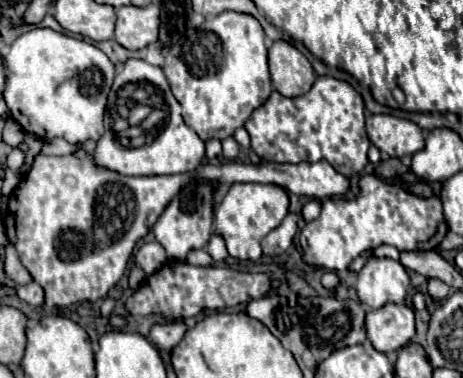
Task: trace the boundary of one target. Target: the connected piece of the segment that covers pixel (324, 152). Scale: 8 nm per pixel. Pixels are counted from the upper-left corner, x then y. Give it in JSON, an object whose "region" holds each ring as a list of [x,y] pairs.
{"region":[[[318,76],[314,86],[310,88],[308,94],[298,96],[298,98],[286,98],[280,92],[272,92],[268,100],[252,112],[244,128],[250,134],[250,148],[264,160],[264,162],[318,162],[318,160],[328,160],[332,168],[344,176],[356,176],[364,170],[368,164],[368,148],[370,140],[364,130],[364,102],[362,96],[342,80],[336,80],[332,76]]]}

